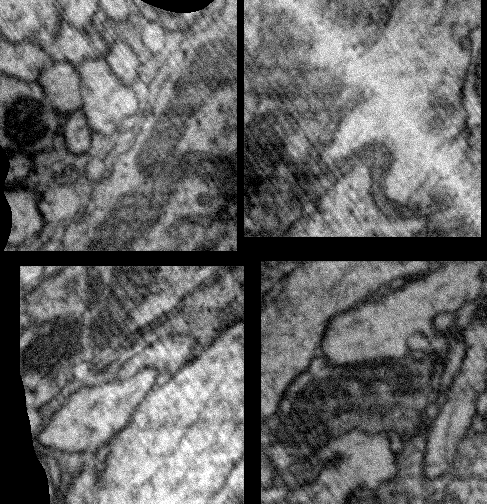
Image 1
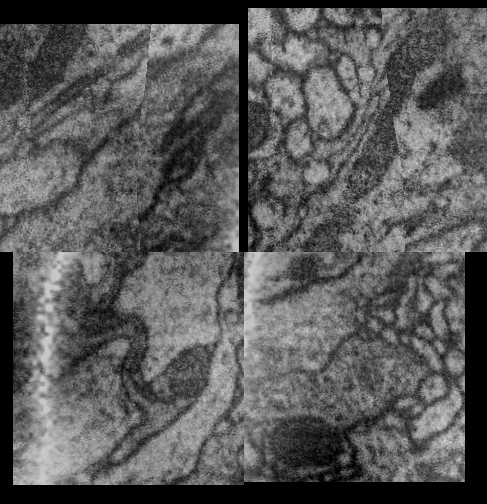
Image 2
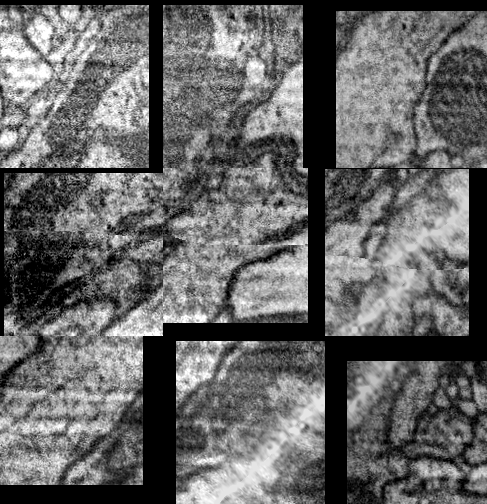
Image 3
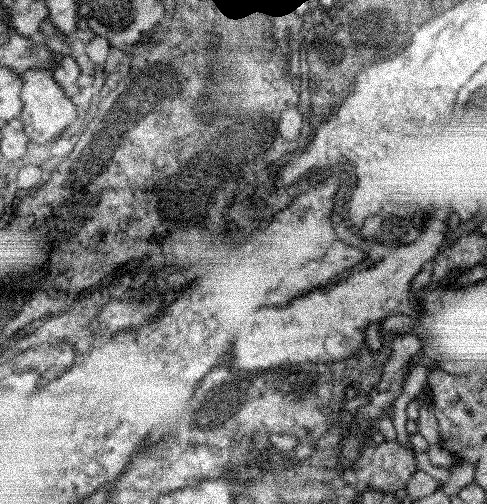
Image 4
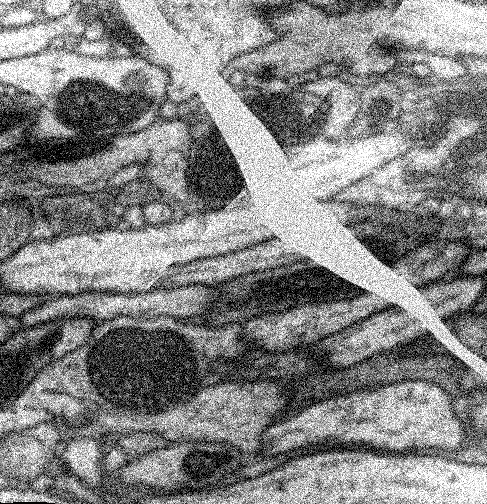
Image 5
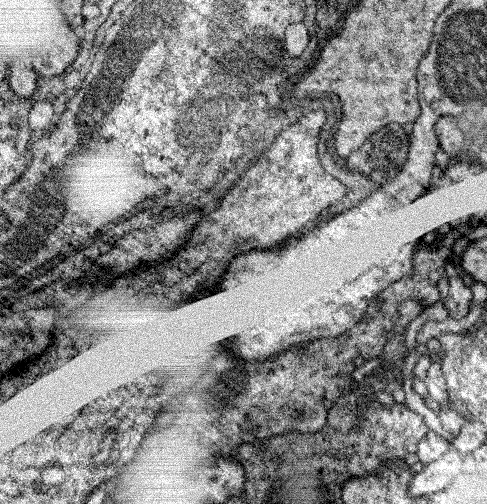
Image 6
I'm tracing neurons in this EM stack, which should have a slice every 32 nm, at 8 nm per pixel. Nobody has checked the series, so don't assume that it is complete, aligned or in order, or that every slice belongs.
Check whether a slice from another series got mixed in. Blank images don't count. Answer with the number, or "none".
5

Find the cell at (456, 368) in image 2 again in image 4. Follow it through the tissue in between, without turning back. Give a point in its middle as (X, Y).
(439, 457)

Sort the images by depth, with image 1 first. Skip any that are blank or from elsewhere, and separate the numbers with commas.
1, 3, 4, 6, 2

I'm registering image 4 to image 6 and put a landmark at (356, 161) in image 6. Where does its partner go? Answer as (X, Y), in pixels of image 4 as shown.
(371, 228)

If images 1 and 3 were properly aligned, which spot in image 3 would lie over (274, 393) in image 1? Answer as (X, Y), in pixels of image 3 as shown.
(212, 358)

